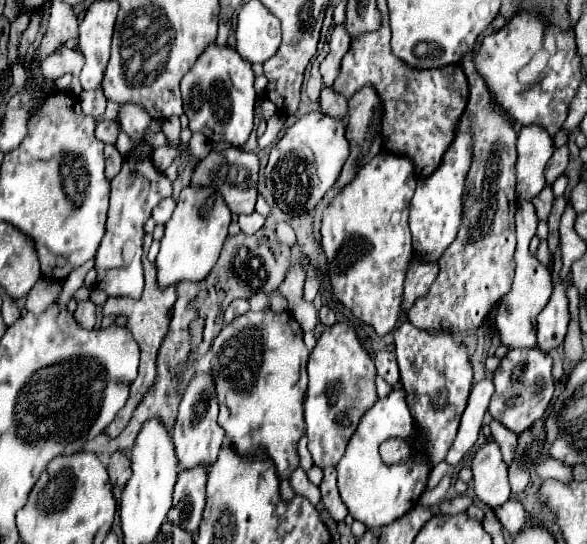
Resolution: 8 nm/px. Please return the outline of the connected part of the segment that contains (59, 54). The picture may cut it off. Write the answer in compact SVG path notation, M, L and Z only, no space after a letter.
M61 46L55 54L51 54L45 62L43 62L43 74L51 80L57 80L59 76L71 72L73 76L77 76L83 68L85 60L83 60L83 54L75 48L67 48L67 46Z

